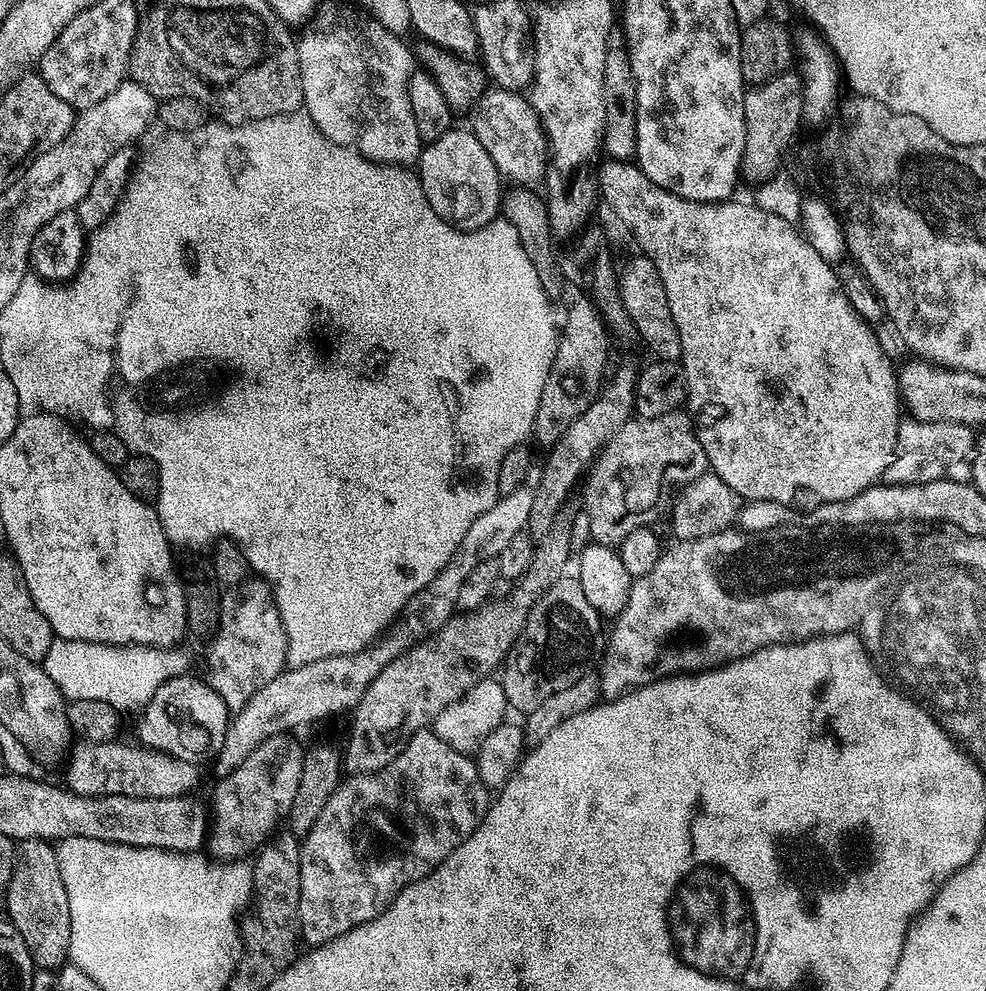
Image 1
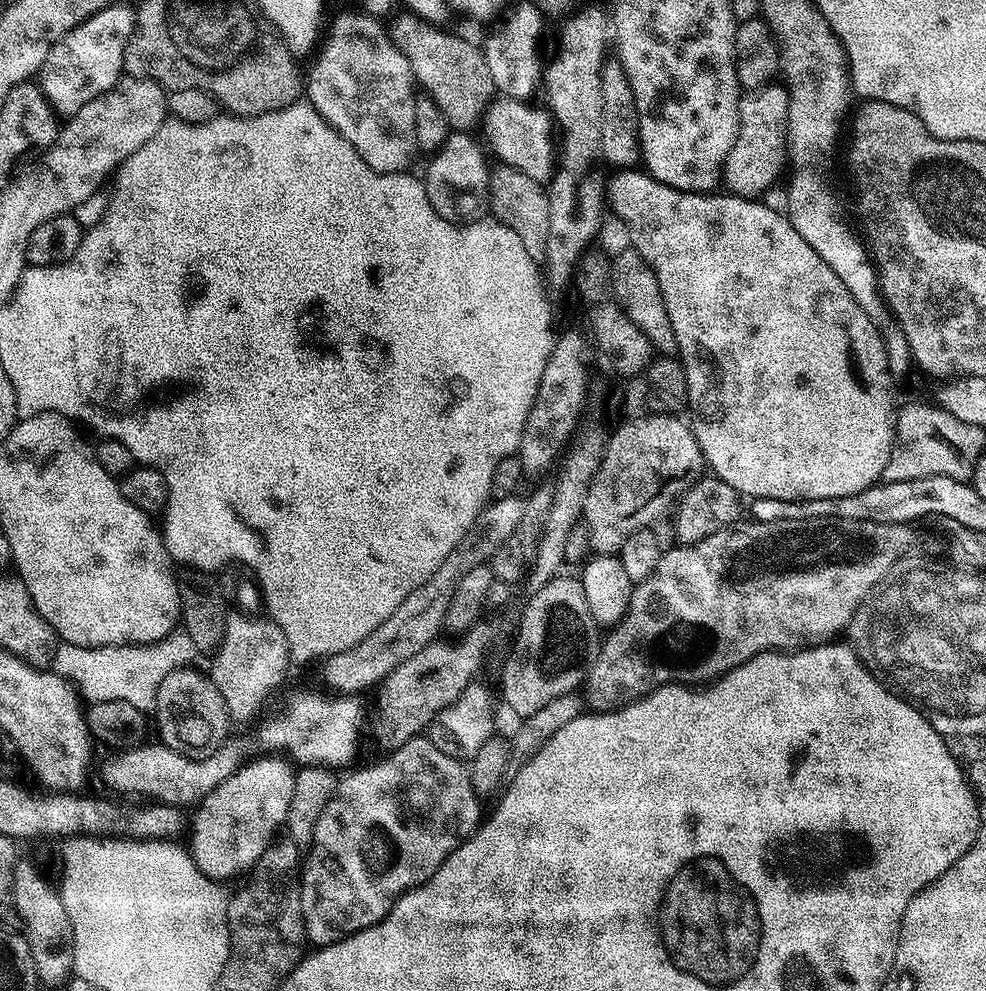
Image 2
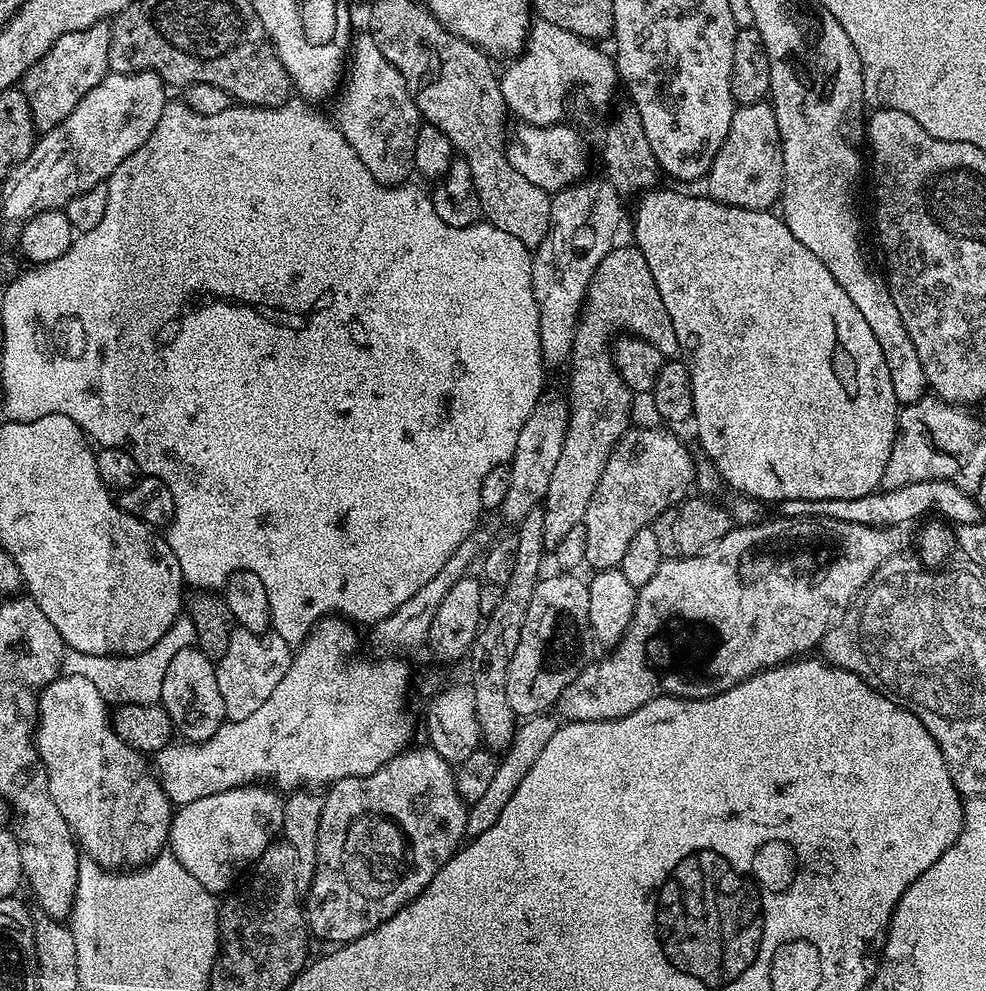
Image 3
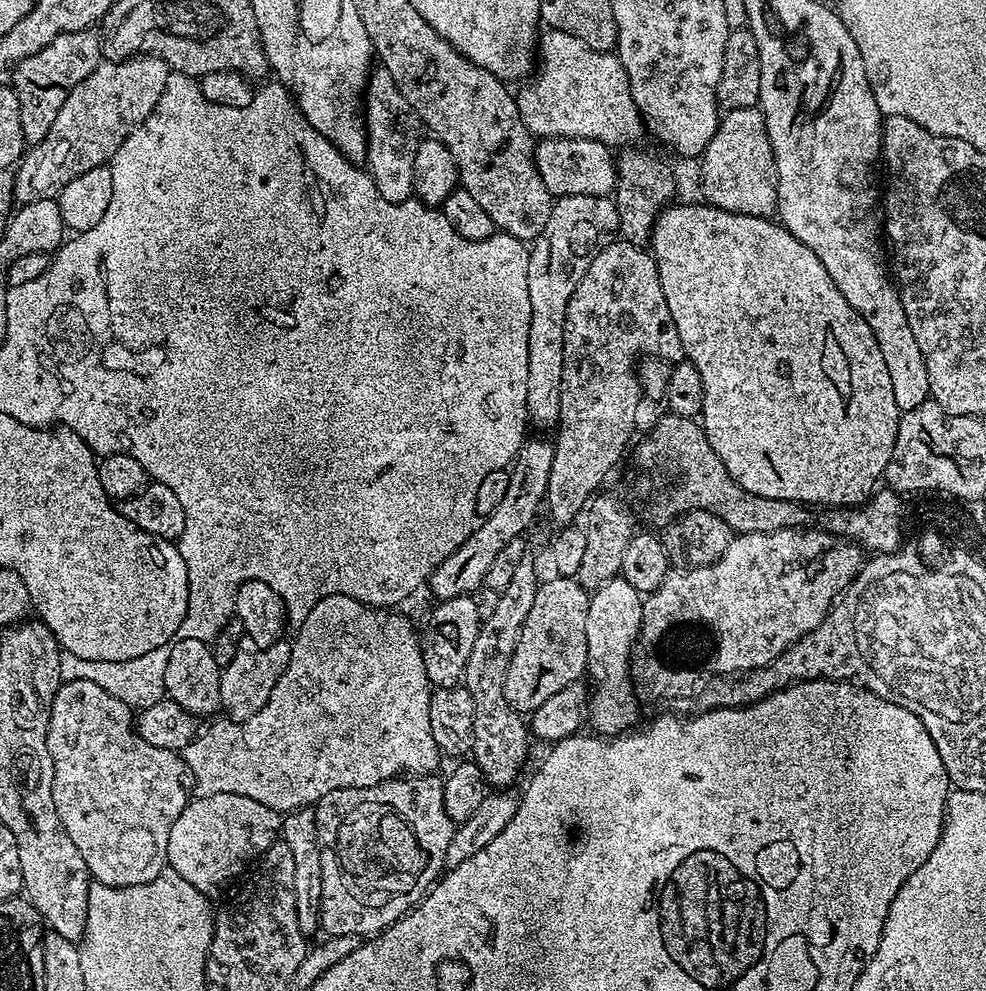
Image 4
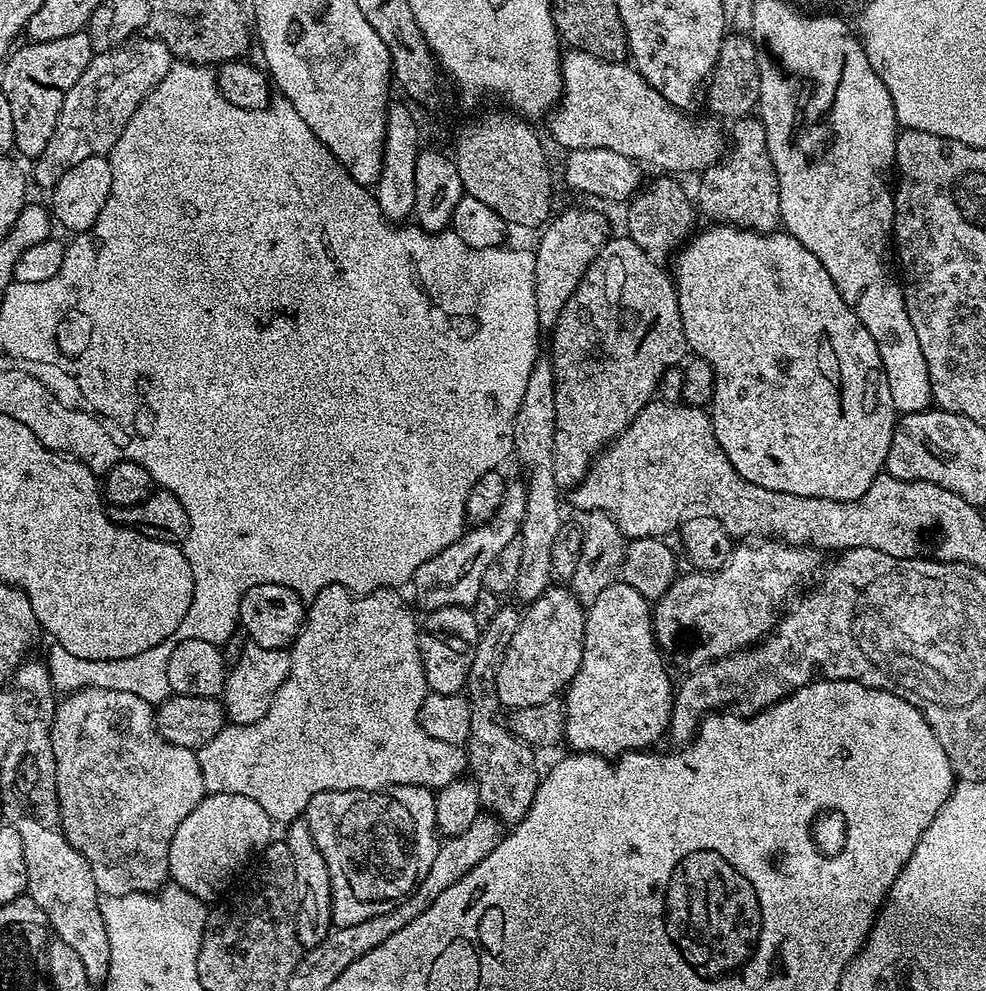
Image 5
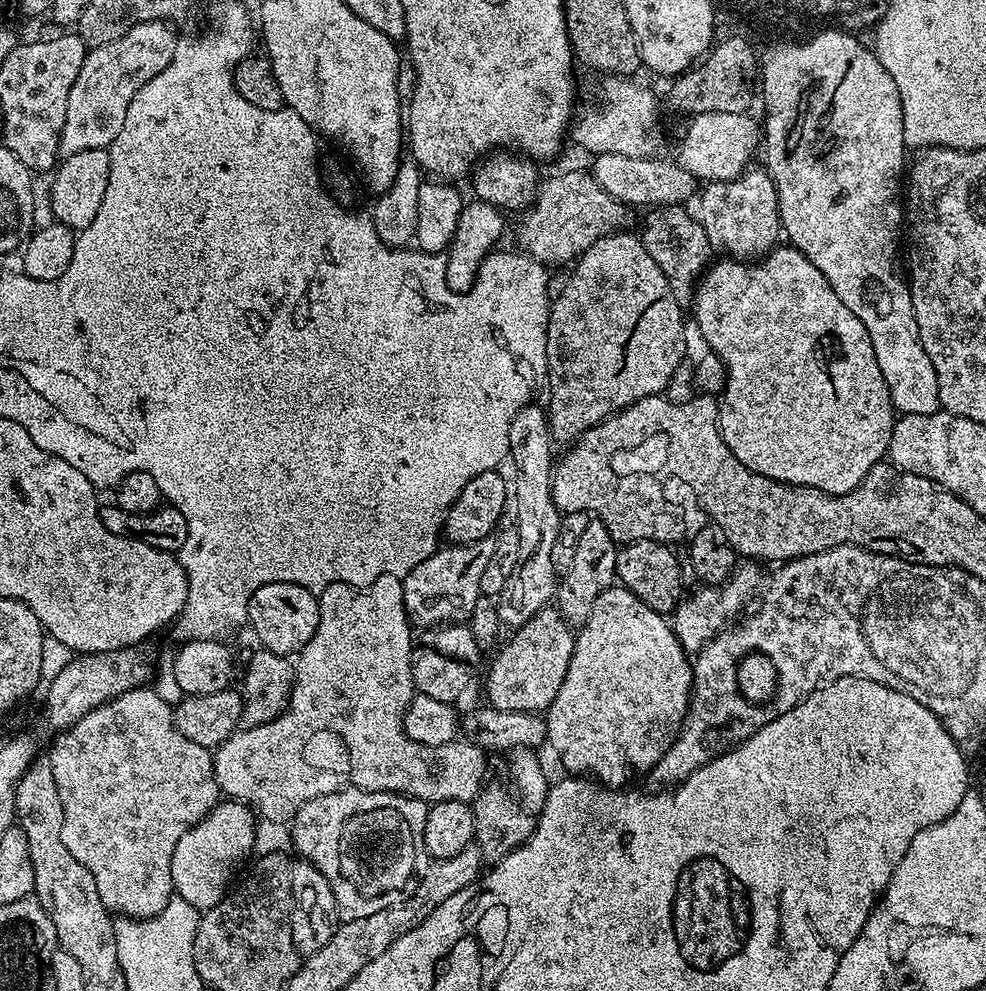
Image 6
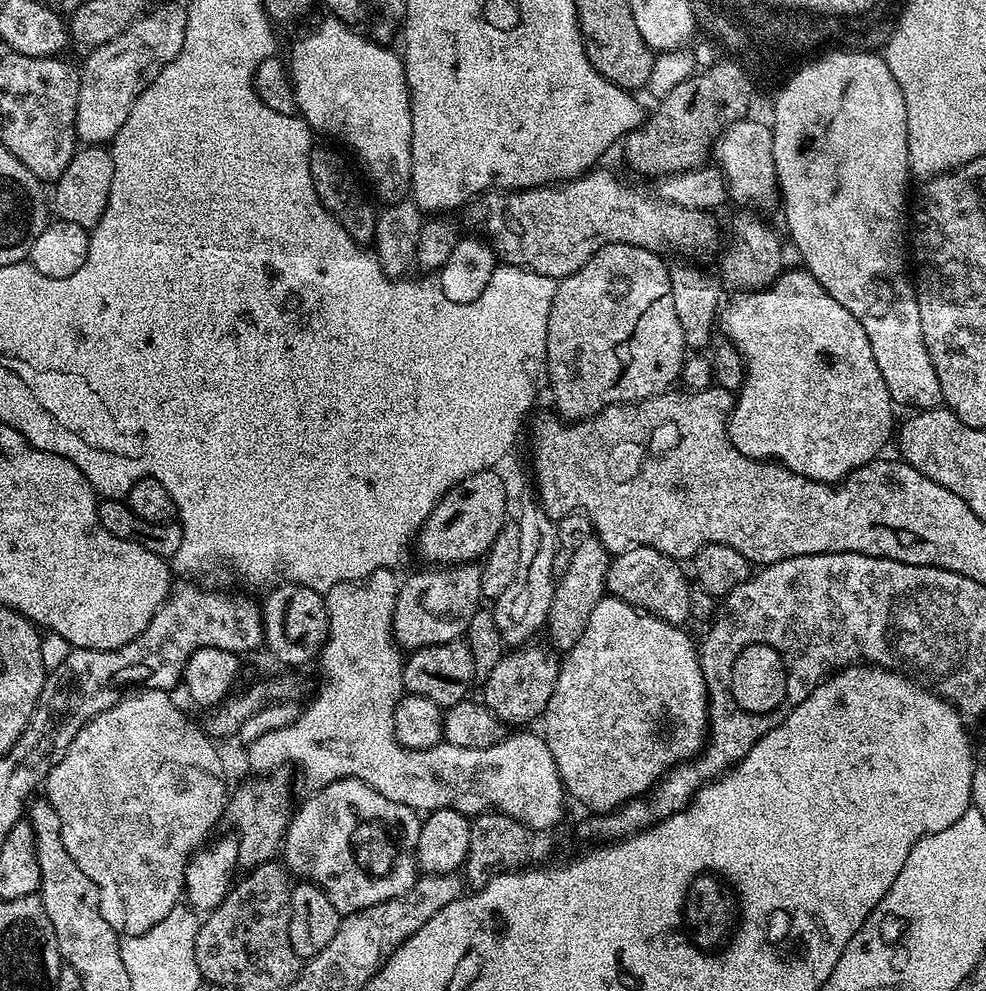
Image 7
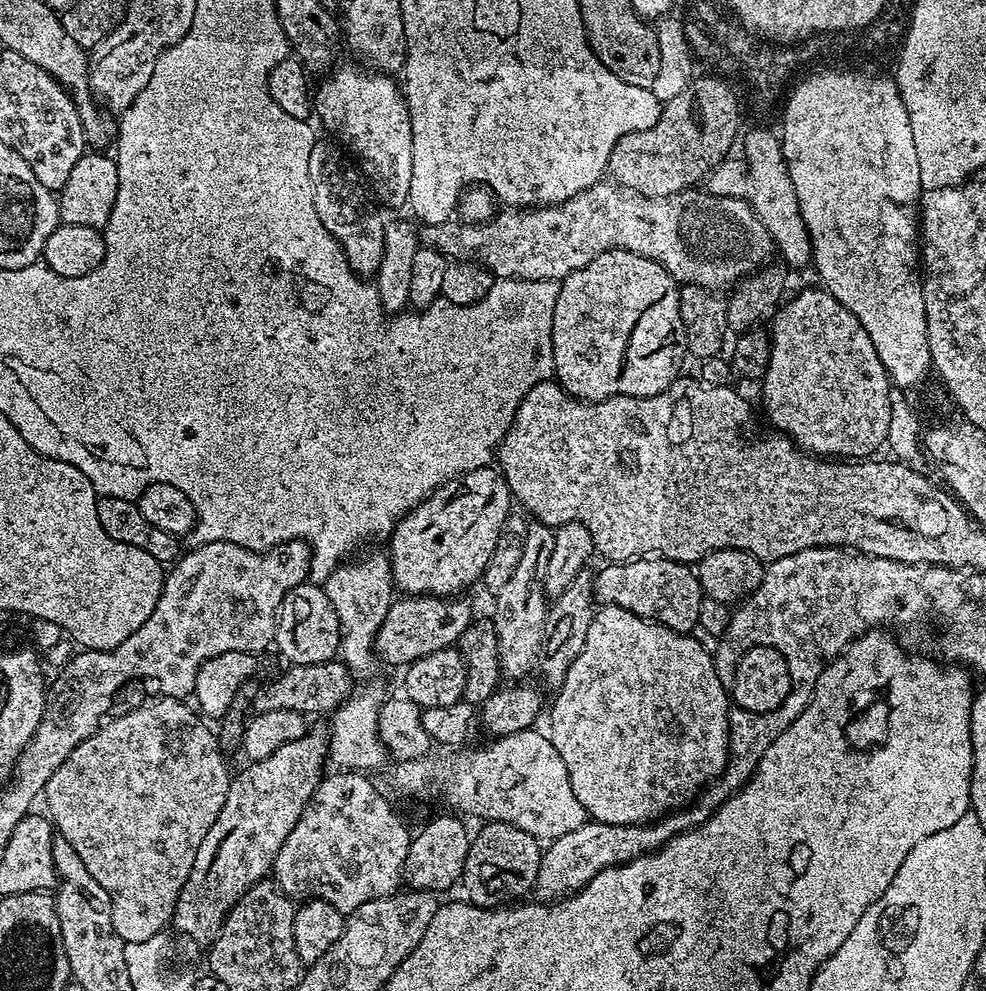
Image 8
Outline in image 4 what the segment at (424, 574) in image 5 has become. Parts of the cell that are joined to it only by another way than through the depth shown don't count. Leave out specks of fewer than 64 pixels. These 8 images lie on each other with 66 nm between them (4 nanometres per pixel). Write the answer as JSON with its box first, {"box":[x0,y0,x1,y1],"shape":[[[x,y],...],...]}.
{"box":[427,439,556,601],"shape":[[[525,439],[524,445],[516,459],[511,461],[508,477],[510,486],[506,486],[506,494],[502,502],[492,513],[483,517],[477,523],[475,530],[450,554],[450,558],[444,559],[429,576],[427,587],[432,588],[437,601],[458,598],[459,596],[472,596],[483,585],[486,570],[490,570],[494,558],[502,554],[507,544],[519,541],[520,535],[532,524],[532,519],[542,512],[542,505],[548,495],[548,483],[550,482],[550,466],[554,466],[554,454],[556,453],[553,441]]]}

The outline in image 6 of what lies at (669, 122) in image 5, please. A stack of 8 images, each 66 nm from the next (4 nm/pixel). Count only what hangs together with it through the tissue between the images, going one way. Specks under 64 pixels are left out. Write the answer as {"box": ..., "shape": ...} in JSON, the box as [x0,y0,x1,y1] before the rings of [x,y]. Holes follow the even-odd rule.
{"box":[570,76,762,181],"shape":[[[605,76],[599,81],[600,84],[600,105],[597,108],[588,108],[584,113],[575,117],[570,128],[570,140],[580,148],[585,148],[591,154],[602,152],[613,152],[614,154],[626,154],[627,156],[651,157],[652,152],[660,144],[660,128],[656,123],[660,120],[660,112],[656,109],[656,100],[648,88],[643,88],[632,78],[623,76]],[[707,112],[692,116],[689,121],[688,129],[676,148],[674,160],[691,176],[695,176],[697,181],[737,180],[753,163],[752,155],[761,151],[762,124],[748,112]]]}

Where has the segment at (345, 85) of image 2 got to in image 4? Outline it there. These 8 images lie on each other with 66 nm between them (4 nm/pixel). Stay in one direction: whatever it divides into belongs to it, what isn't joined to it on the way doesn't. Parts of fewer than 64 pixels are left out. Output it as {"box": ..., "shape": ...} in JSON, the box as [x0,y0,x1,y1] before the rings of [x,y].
{"box":[366,66,422,202],"shape":[[[383,66],[377,67],[370,76],[370,87],[366,92],[366,127],[368,130],[366,168],[371,172],[374,182],[378,186],[378,192],[382,194],[382,198],[386,198],[390,202],[402,202],[409,199],[413,195],[414,154],[418,154],[418,146],[422,139],[422,125],[414,107],[407,102],[395,78]]]}

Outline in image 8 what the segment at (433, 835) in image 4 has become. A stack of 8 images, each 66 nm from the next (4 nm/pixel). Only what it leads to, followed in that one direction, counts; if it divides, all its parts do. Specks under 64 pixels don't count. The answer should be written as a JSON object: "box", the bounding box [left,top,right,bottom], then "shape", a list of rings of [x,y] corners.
{"box":[270,770,412,914],"shape":[[[355,770],[333,773],[321,779],[294,830],[282,842],[270,876],[293,902],[325,900],[347,914],[358,910],[362,902],[386,898],[401,887],[412,836],[367,775]]]}

